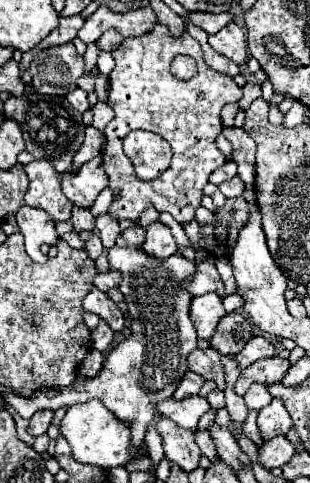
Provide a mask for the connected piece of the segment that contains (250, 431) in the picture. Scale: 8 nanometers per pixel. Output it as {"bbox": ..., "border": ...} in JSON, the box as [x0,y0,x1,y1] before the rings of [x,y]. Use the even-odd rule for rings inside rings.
{"bbox":[244,412,262,446],"border":[[[250,412],[248,414],[248,418],[246,418],[246,422],[244,422],[244,434],[256,444],[256,446],[262,446],[262,434],[260,434],[260,430],[258,430],[258,426],[256,426],[256,414],[258,412]]]}

